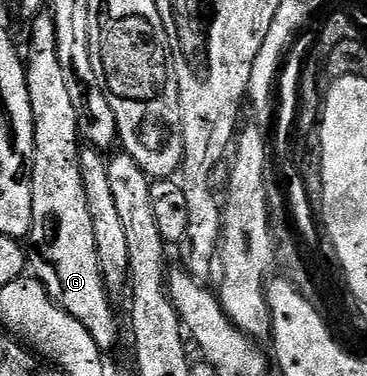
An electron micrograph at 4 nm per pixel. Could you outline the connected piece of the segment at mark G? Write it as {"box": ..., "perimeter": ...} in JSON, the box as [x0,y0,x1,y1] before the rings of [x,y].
{"box":[24,16,117,352],"perimeter":[[[37,16],[32,19],[33,27],[29,30],[29,55],[24,55],[25,79],[27,80],[27,92],[31,96],[31,112],[33,113],[33,123],[35,124],[35,148],[33,149],[33,229],[31,231],[31,270],[37,281],[42,282],[45,290],[57,305],[65,309],[87,332],[91,332],[91,340],[103,352],[109,352],[109,349],[117,342],[117,318],[113,315],[113,306],[109,303],[111,291],[105,284],[105,278],[101,275],[99,268],[99,256],[95,248],[95,228],[91,228],[91,212],[87,212],[87,192],[83,192],[83,176],[81,175],[81,151],[82,143],[79,141],[79,131],[77,129],[77,105],[75,100],[71,100],[71,92],[67,88],[67,80],[63,80],[63,68],[59,65],[59,52],[57,51],[57,37],[55,36],[55,24],[52,17]]]}

